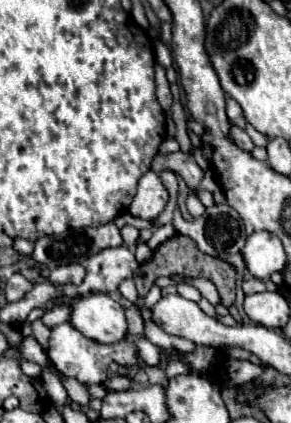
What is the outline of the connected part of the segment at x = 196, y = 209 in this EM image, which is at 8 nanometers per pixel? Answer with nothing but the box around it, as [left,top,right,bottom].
[187,193,205,219]

